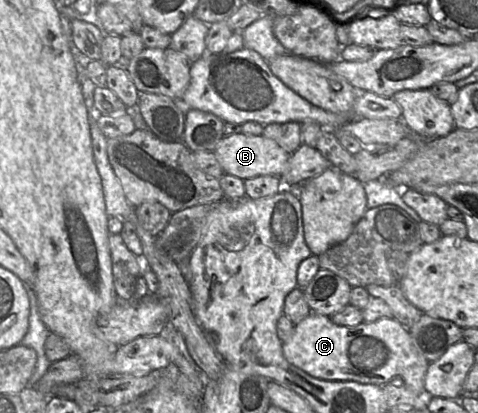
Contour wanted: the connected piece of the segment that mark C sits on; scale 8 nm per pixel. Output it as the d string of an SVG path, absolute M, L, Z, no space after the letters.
M311 313L295 325L290 340L282 345L286 360L307 374L324 380L355 381L384 386L399 383L414 394L422 394L429 362L408 329L394 318L353 327L339 326L330 317Z

